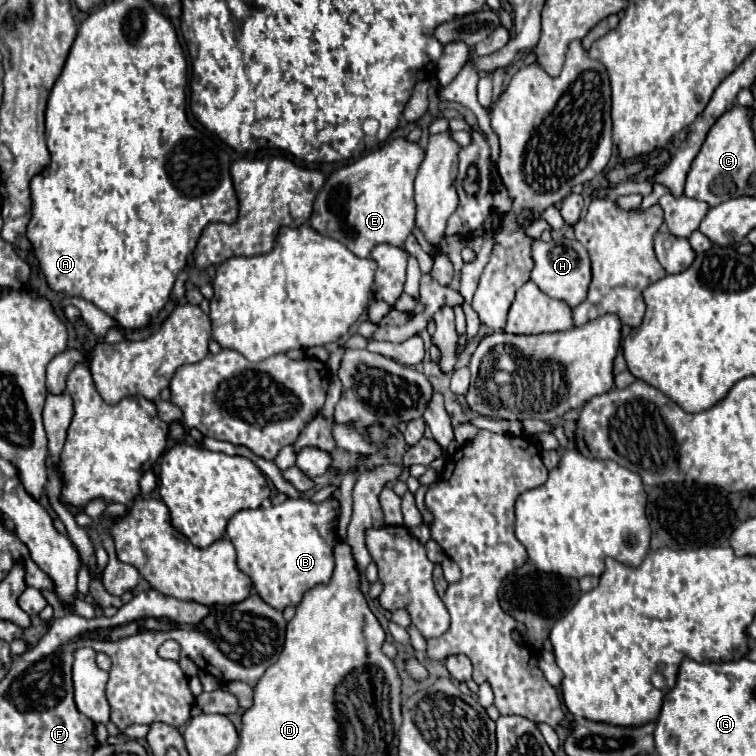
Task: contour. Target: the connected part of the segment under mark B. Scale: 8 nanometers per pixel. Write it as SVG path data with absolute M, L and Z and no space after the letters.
M287 499L279 505L243 509L229 519L227 537L237 551L237 567L253 581L257 595L273 609L283 611L285 607L297 607L305 591L315 585L329 583L329 569L333 571L333 535L331 529L337 523L339 501L327 499L323 503L311 503L309 499Z

